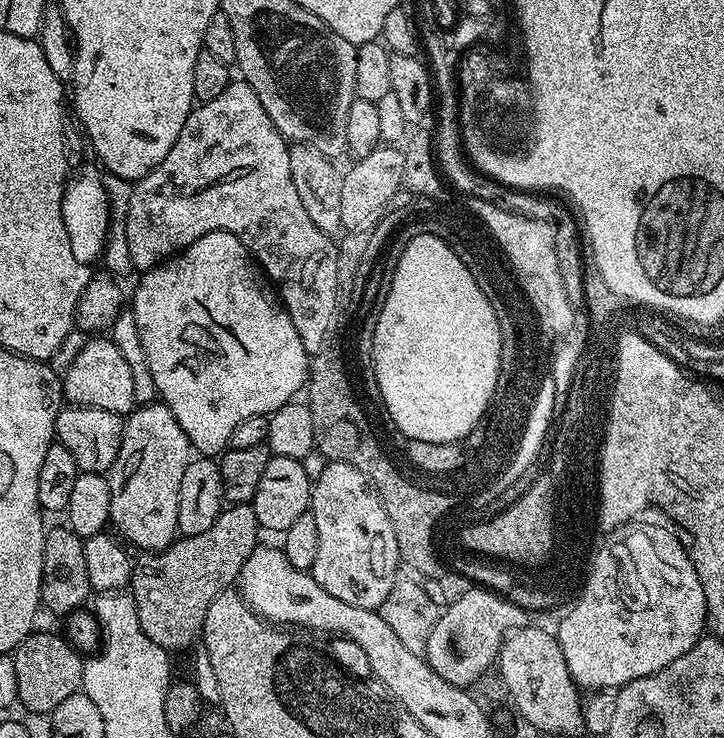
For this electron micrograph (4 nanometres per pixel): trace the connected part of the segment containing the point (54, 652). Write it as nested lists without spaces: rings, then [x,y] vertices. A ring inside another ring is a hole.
[[[33,630],[15,652],[11,653],[15,677],[18,680],[19,707],[50,714],[60,702],[81,687],[85,657],[63,635],[60,636],[55,636],[52,632]]]

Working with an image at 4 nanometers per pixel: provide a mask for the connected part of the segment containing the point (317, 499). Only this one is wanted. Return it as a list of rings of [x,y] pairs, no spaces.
[[[329,462],[312,485],[310,510],[314,514],[314,523],[318,526],[318,554],[314,557],[314,566],[310,571],[318,586],[322,586],[326,594],[334,594],[334,598],[350,602],[350,606],[379,610],[382,602],[386,602],[386,594],[390,594],[396,584],[396,567],[401,567],[402,561],[394,526],[368,477],[346,462]]]

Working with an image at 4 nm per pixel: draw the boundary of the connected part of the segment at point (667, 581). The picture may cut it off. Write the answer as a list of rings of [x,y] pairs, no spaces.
[[[633,522],[613,527],[612,533],[605,538],[600,556],[593,563],[592,581],[584,587],[584,597],[575,606],[570,606],[569,613],[562,617],[557,623],[560,625],[554,628],[554,635],[557,642],[560,643],[564,665],[570,670],[572,680],[577,688],[581,690],[587,690],[587,688],[619,690],[638,678],[646,678],[650,674],[670,666],[670,662],[678,662],[678,658],[682,658],[682,654],[691,650],[699,642],[701,636],[705,635],[707,618],[708,603],[706,602],[706,594],[702,590],[702,582],[698,582],[698,570],[694,570],[694,562],[690,562],[682,542],[676,537],[675,532],[667,526],[656,531],[656,528],[648,528]]]

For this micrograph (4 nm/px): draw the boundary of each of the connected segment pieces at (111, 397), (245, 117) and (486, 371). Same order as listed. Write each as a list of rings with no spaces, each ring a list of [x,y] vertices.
[[[110,338],[92,340],[84,344],[76,352],[72,365],[63,369],[64,400],[78,408],[97,408],[110,410],[122,418],[137,407],[134,398],[134,378],[130,374],[130,362],[122,358],[118,346]]]
[[[243,78],[233,79],[218,98],[193,107],[182,134],[178,134],[178,142],[170,146],[170,154],[150,174],[132,184],[130,214],[126,214],[126,246],[130,246],[133,269],[147,270],[206,234],[234,234],[274,285],[280,303],[290,314],[290,322],[294,322],[294,330],[298,330],[298,338],[302,338],[302,346],[315,354],[330,340],[332,332],[329,323],[334,309],[338,244],[329,233],[310,222],[310,214],[306,214],[306,206],[302,206],[298,190],[294,190],[294,178],[290,178],[289,147],[289,141],[270,122],[270,114],[262,110],[258,94]]]
[[[415,240],[410,242],[408,252],[400,259],[400,272],[392,288],[392,298],[387,299],[378,314],[377,328],[374,330],[372,368],[377,376],[378,390],[381,391],[381,398],[384,399],[386,410],[389,411],[390,418],[397,424],[398,430],[410,439],[418,439],[422,442],[430,443],[454,443],[463,440],[469,435],[469,427],[476,416],[480,416],[482,401],[487,399],[490,390],[490,378],[496,376],[496,348],[498,342],[495,341],[495,327],[490,322],[492,308],[490,302],[480,297],[480,293],[474,290],[471,281],[468,281],[466,274],[455,262],[455,257],[450,255],[447,249],[443,248],[436,240]]]

